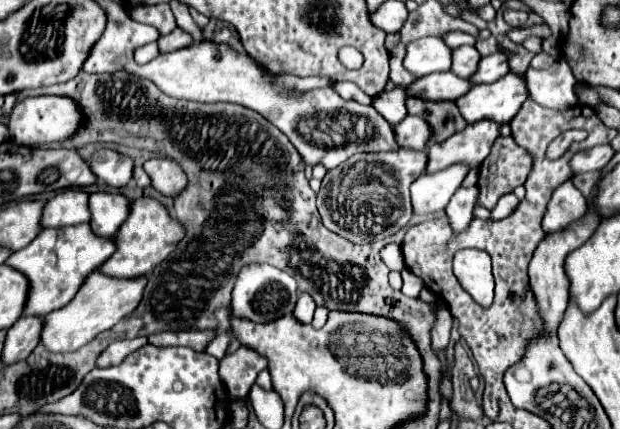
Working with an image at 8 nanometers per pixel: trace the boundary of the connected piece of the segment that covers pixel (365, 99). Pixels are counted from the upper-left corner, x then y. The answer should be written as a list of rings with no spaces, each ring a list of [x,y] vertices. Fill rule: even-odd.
[[[337,83],[335,91],[343,97],[343,99],[351,99],[351,101],[359,101],[361,105],[369,105],[371,97],[365,95],[355,83]]]

